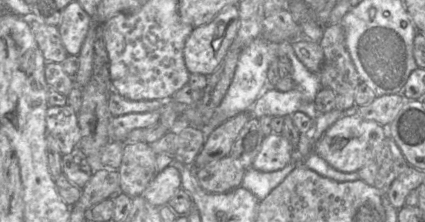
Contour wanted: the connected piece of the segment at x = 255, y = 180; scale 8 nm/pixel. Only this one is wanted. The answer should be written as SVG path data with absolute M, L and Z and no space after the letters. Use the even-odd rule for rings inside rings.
M293 160L283 169L273 172L261 172L251 167L246 170L241 186L262 201L294 170L298 161Z

